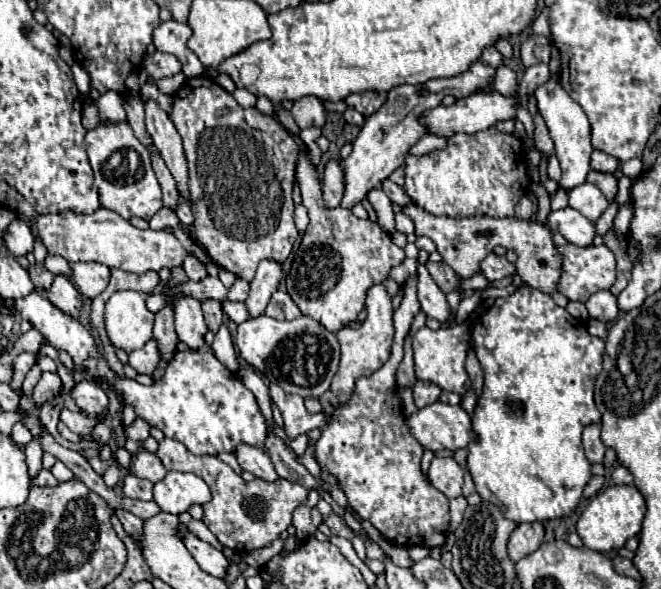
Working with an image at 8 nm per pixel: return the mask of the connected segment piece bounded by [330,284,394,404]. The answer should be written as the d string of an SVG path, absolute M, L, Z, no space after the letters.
M374 284L368 290L368 298L366 298L366 310L368 316L362 322L360 328L344 328L344 334L336 334L338 342L340 342L340 366L338 372L332 380L330 390L336 394L340 404L346 404L352 396L354 390L354 382L360 376L370 376L374 374L390 356L390 346L392 346L392 338L394 338L394 326L392 326L392 302L390 296L386 292L386 288L382 284Z

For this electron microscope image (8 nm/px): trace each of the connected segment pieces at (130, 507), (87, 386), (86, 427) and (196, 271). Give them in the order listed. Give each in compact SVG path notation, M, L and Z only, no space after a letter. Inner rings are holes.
M126 496L122 500L122 508L126 508L132 514L136 514L138 518L150 518L150 516L160 512L160 508L158 508L158 504L154 500L144 502L144 500L134 500L134 498L126 498Z
M82 380L82 382L78 382L72 388L70 394L72 394L76 406L80 410L84 410L86 414L102 416L108 410L108 396L106 396L106 392L100 386L96 386L94 382Z
M62 410L62 414L60 414L60 420L74 432L74 434L78 434L78 436L88 436L90 434L90 430L94 428L94 424L98 422L98 418L92 418L92 416L86 416L86 414L82 414L82 412L72 412L72 410Z
M186 256L186 260L184 260L184 270L186 270L186 274L188 274L188 278L190 280L202 280L204 276L206 276L206 270L204 270L204 264L198 260L198 258L194 258L194 256Z

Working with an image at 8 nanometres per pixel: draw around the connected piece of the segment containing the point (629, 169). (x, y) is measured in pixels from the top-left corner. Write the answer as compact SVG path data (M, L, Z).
M626 160L626 162L622 162L622 172L626 174L626 176L632 176L632 178L636 178L640 172L642 172L642 160Z

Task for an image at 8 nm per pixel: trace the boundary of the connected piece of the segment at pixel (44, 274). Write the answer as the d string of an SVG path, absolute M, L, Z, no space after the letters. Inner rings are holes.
M32 264L28 266L28 272L30 272L30 280L34 282L36 288L40 288L40 290L48 290L48 288L50 288L50 284L52 284L52 280L54 280L54 274L52 274L52 272L48 272L48 270L38 272Z

